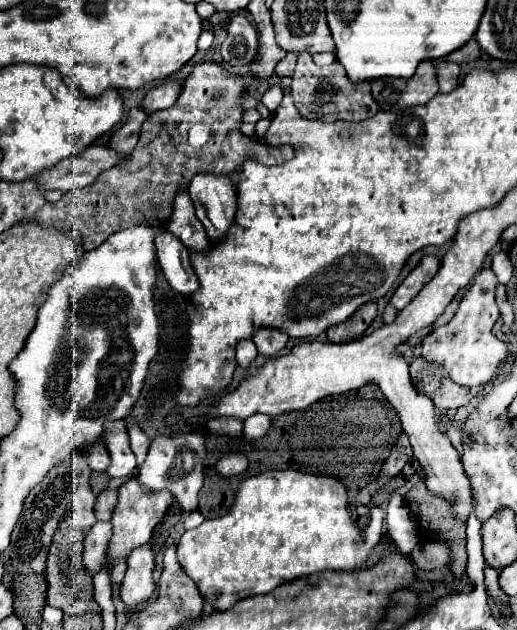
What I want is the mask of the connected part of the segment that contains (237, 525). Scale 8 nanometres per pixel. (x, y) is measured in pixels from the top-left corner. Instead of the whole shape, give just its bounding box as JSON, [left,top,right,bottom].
[178,471,386,611]

